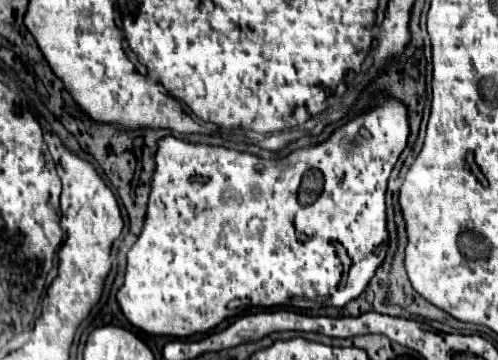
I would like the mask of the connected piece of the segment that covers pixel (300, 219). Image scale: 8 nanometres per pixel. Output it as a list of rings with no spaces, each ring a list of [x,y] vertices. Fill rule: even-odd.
[[[376,92],[372,104],[358,116],[354,116],[346,126],[342,126],[340,130],[336,130],[328,140],[324,140],[322,144],[314,144],[308,148],[300,148],[294,150],[292,154],[288,154],[284,160],[262,160],[254,154],[246,154],[246,152],[238,152],[238,150],[228,150],[224,146],[210,146],[210,144],[190,144],[172,136],[164,136],[162,142],[158,142],[156,154],[154,154],[154,174],[152,174],[152,182],[150,182],[150,198],[148,198],[148,208],[146,208],[146,218],[144,218],[144,228],[138,236],[138,240],[134,242],[134,246],[128,250],[126,254],[126,276],[124,276],[124,284],[116,294],[116,302],[124,314],[124,318],[148,332],[148,334],[158,334],[158,336],[192,336],[196,332],[206,332],[216,328],[222,320],[232,318],[234,314],[238,314],[240,310],[252,308],[252,306],[278,306],[278,304],[290,304],[299,308],[312,308],[314,298],[328,298],[326,304],[336,306],[336,308],[344,308],[348,302],[356,300],[364,288],[368,286],[368,282],[372,280],[372,276],[376,274],[376,270],[380,268],[380,264],[386,258],[388,252],[388,222],[386,222],[386,186],[388,186],[388,178],[390,172],[400,156],[400,152],[406,146],[408,140],[408,132],[410,124],[408,124],[408,108],[402,100],[386,94],[386,92]],[[348,136],[356,140],[354,150],[342,150],[340,148],[340,140]],[[306,168],[318,168],[324,174],[324,190],[318,196],[316,202],[302,206],[298,202],[298,188],[300,188],[300,180],[306,172]],[[336,246],[342,246],[346,250],[346,254],[350,256],[352,264],[348,268],[348,274],[344,276],[344,268],[342,262],[338,258]]]

